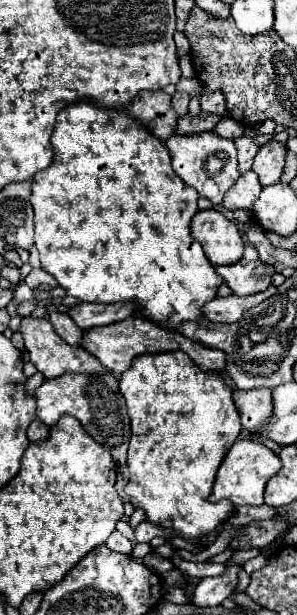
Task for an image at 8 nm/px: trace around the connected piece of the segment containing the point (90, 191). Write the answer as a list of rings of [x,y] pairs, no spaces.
[[[80,100],[80,102],[66,106],[58,114],[56,126],[52,132],[52,146],[54,146],[52,166],[48,166],[46,170],[42,170],[34,176],[32,196],[30,196],[32,210],[34,210],[34,244],[40,250],[42,268],[56,278],[56,282],[68,292],[68,296],[76,296],[82,302],[112,304],[112,302],[130,302],[132,298],[136,298],[136,304],[140,306],[140,314],[144,318],[150,318],[170,330],[174,330],[176,326],[180,326],[186,320],[202,318],[200,306],[204,306],[208,300],[212,300],[216,296],[216,292],[224,280],[216,274],[214,266],[204,256],[202,246],[190,236],[190,220],[198,212],[198,208],[196,208],[198,192],[194,188],[190,188],[188,184],[184,184],[176,176],[176,172],[172,170],[172,164],[170,164],[170,154],[168,154],[166,144],[162,140],[158,140],[152,132],[148,132],[138,120],[134,120],[124,110],[98,108],[90,100]]]

